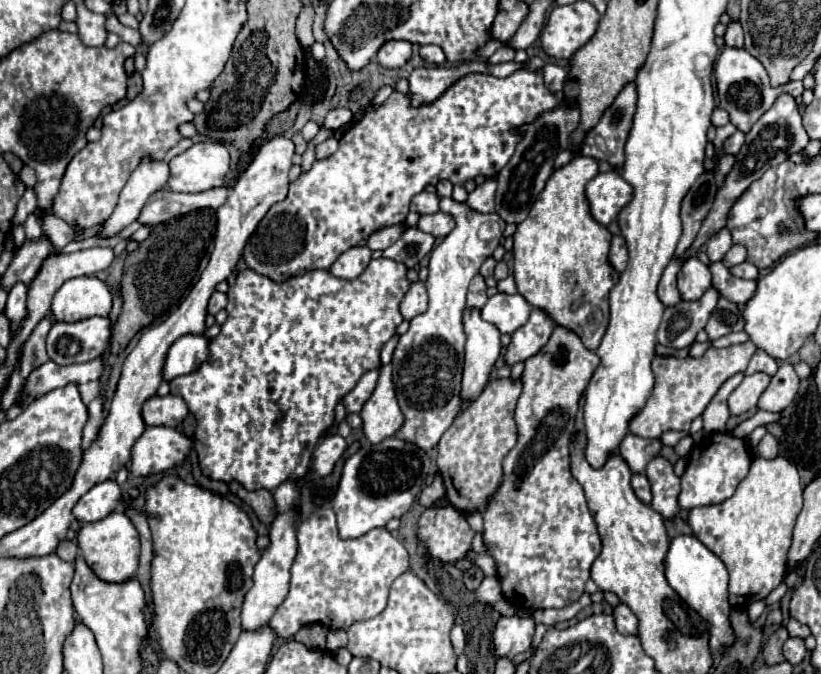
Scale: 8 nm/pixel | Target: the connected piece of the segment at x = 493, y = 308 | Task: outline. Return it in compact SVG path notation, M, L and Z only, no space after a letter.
M496 293L480 309L482 319L496 325L500 333L514 333L528 321L530 311L532 305L520 293Z

